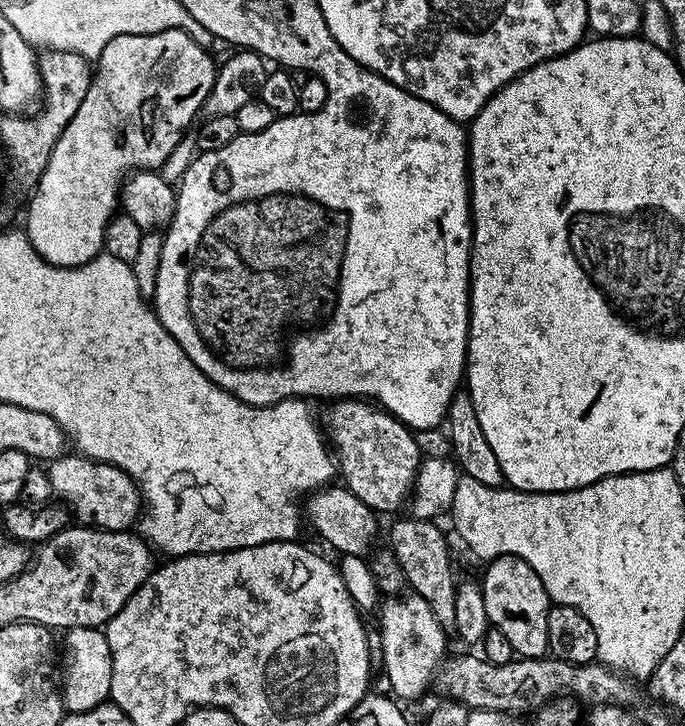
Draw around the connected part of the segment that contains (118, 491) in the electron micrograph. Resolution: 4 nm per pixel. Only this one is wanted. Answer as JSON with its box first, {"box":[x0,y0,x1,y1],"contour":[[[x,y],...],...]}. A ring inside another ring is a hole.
{"box":[46,454,142,532],"contour":[[[65,454],[51,461],[46,471],[53,493],[67,505],[75,519],[76,516],[80,519],[77,521],[81,525],[105,528],[108,532],[123,532],[137,523],[142,511],[142,493],[132,481],[132,476],[118,466],[83,454]]]}

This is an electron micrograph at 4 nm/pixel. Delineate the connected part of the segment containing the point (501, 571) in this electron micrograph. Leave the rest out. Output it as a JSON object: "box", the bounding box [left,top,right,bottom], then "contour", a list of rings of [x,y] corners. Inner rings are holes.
{"box":[482,556,550,658],"contour":[[[497,556],[487,565],[482,591],[491,627],[502,630],[520,658],[544,658],[549,655],[546,618],[550,601],[548,591],[534,570],[517,556]]]}

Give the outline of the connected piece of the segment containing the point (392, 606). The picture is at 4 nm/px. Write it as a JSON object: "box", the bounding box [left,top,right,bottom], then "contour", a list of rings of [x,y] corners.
{"box":[379,594,446,701],"contour":[[[399,594],[379,605],[380,652],[384,655],[384,672],[388,675],[391,695],[397,701],[416,700],[433,683],[436,669],[445,659],[446,629],[434,618],[434,610],[415,594]]]}

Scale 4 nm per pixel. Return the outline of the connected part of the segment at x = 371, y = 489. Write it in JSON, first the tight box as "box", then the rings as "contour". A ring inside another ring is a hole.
{"box":[326,398,422,514],"contour":[[[340,398],[333,404],[336,405],[328,412],[326,436],[334,449],[339,475],[344,475],[343,487],[358,494],[377,514],[392,512],[403,504],[405,507],[422,459],[422,445],[413,429],[364,398]]]}

